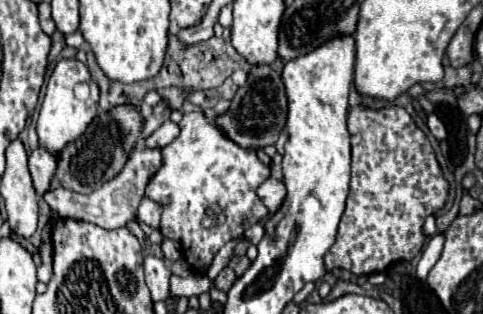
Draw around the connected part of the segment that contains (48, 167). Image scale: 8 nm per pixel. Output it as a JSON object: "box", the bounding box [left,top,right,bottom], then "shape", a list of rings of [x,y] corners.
{"box":[29,147,57,195],"shape":[[[37,147],[35,151],[31,151],[29,171],[31,171],[37,195],[43,195],[49,189],[49,181],[51,181],[53,173],[55,173],[55,167],[57,167],[57,159],[47,149]]]}

